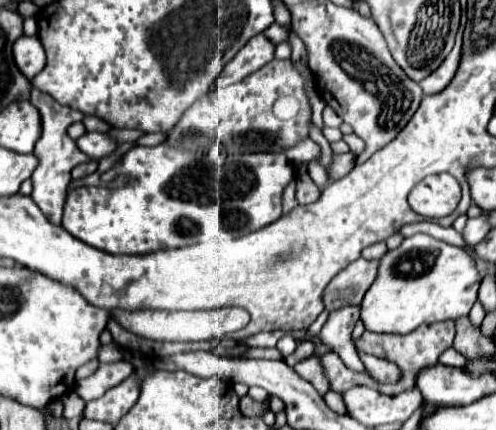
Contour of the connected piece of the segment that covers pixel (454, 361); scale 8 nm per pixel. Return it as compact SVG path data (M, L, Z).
M448 349L444 351L444 359L440 357L440 363L444 361L444 365L456 365L456 367L464 367L466 359L456 351L456 349Z

